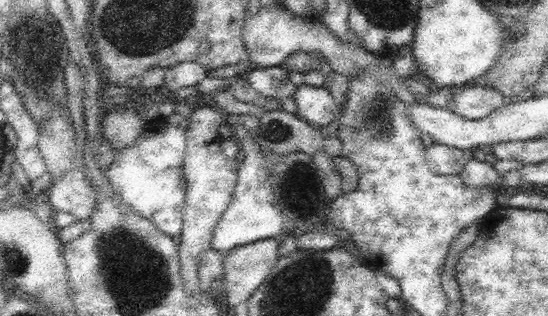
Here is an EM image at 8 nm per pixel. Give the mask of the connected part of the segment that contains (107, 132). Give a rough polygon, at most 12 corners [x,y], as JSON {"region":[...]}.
{"region":[[132,112],[102,116],[101,130],[116,152],[140,137],[142,120]]}

